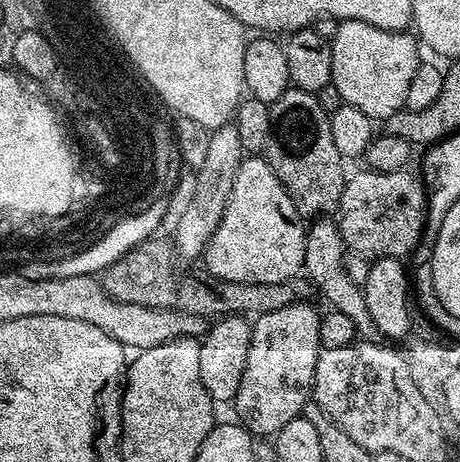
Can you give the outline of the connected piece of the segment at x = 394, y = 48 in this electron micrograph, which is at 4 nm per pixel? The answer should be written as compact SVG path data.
M342 19L334 27L336 27L336 29L333 39L331 35L329 41L332 59L331 85L338 89L342 102L355 105L357 109L362 109L363 113L370 119L380 121L380 119L391 118L397 110L402 110L405 107L407 89L410 88L410 83L414 79L414 75L418 71L421 64L421 57L419 57L419 53L421 54L421 47L417 37L409 31L384 31L383 29L379 29L377 26L373 26L365 21L359 21L358 19Z

